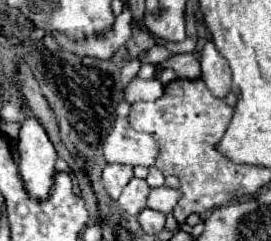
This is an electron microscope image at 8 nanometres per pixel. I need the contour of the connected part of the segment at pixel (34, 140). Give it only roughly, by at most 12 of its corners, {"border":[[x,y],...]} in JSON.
{"border":[[37,118],[23,120],[17,148],[27,192],[47,200],[57,152]]}

